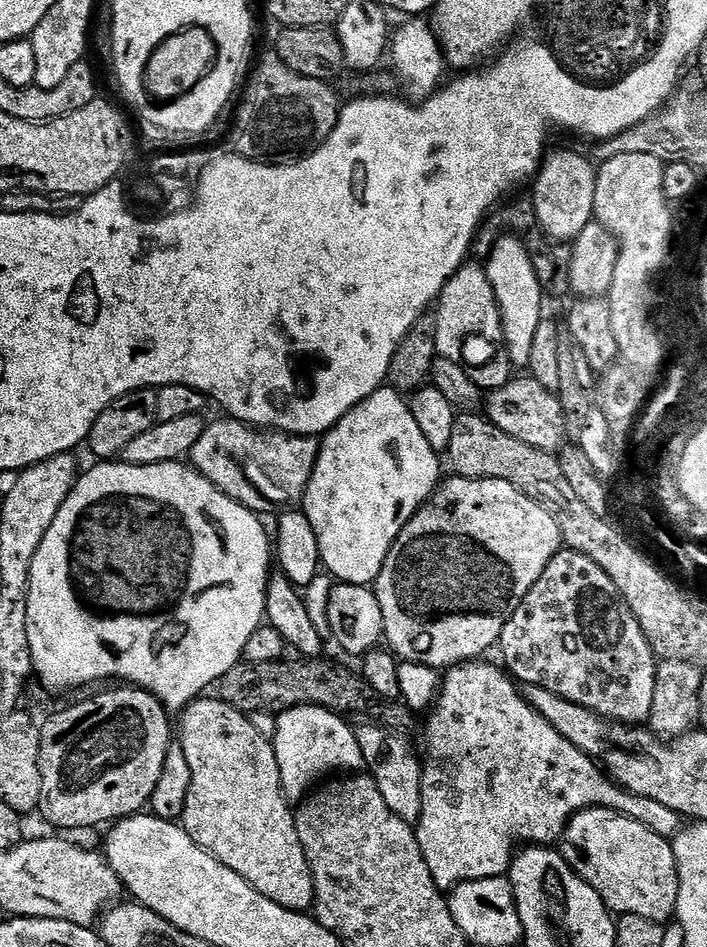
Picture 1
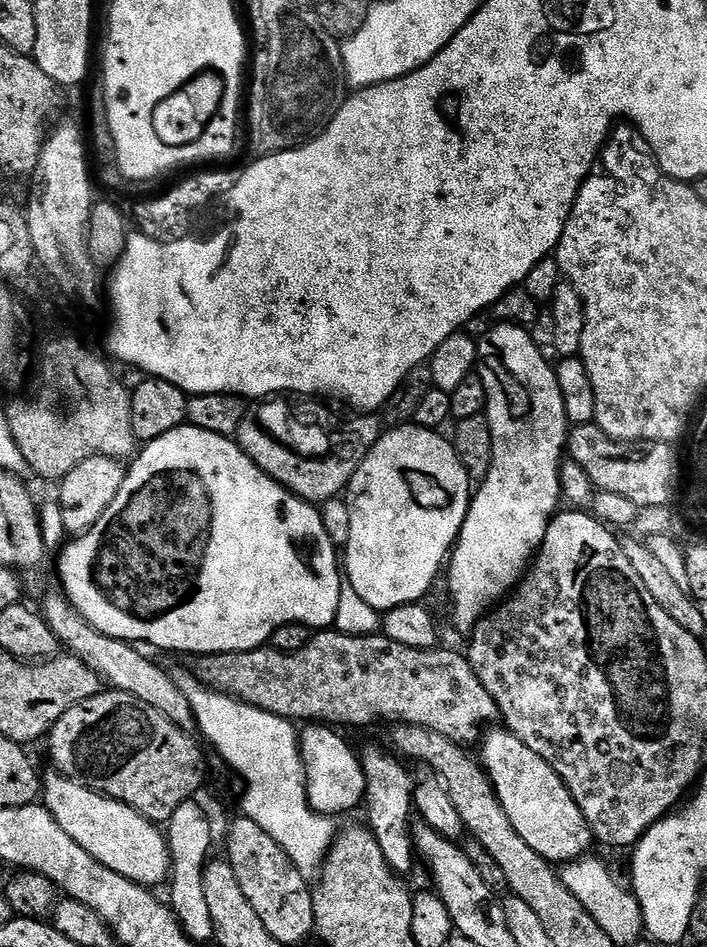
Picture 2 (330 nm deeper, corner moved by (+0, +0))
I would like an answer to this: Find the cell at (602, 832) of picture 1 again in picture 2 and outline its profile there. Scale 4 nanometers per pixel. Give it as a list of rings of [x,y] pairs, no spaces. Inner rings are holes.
[[[500,728],[485,734],[478,759],[488,773],[502,810],[506,810],[506,818],[510,818],[510,826],[514,826],[518,838],[523,838],[530,850],[542,854],[544,860],[567,862],[581,859],[591,849],[588,847],[593,847],[594,841],[586,818],[578,802],[574,802],[566,782],[553,770],[550,762],[546,762],[546,758],[534,754],[526,742]]]

